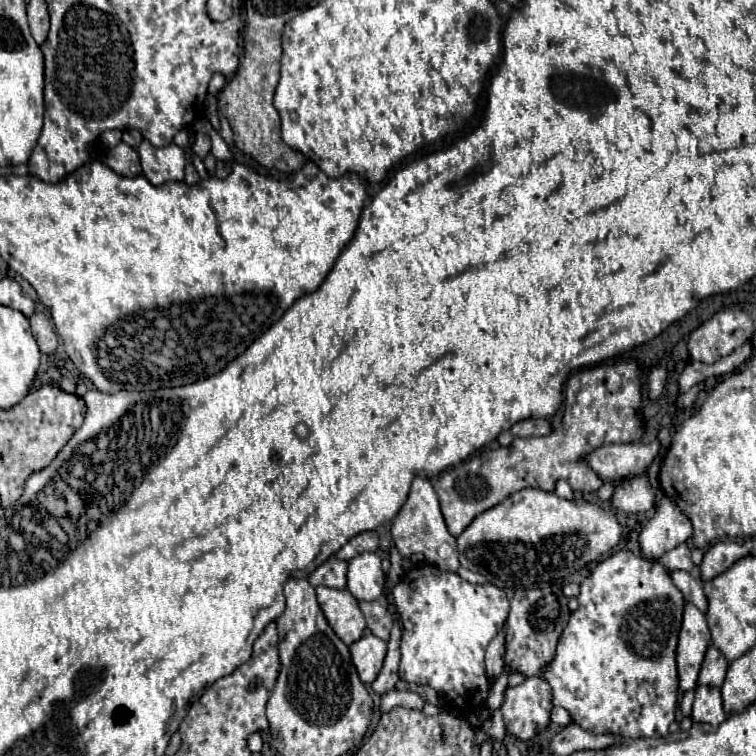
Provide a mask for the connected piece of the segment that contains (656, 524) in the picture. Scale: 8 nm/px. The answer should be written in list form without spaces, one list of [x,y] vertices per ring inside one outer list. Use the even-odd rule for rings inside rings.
[[[664,496],[656,506],[656,516],[640,532],[640,548],[644,558],[660,560],[660,556],[692,536],[690,518]]]

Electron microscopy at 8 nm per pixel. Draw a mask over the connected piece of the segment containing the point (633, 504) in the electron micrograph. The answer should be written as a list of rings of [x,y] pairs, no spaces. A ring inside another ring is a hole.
[[[638,476],[634,480],[622,482],[614,490],[610,504],[622,512],[646,512],[646,510],[654,508],[656,496],[648,482],[648,476]]]

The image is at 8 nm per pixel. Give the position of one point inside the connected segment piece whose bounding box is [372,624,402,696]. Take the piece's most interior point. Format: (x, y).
(388, 676)

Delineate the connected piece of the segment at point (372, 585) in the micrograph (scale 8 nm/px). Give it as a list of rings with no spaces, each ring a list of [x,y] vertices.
[[[372,552],[348,560],[348,590],[356,600],[380,600],[384,574],[380,558]]]

